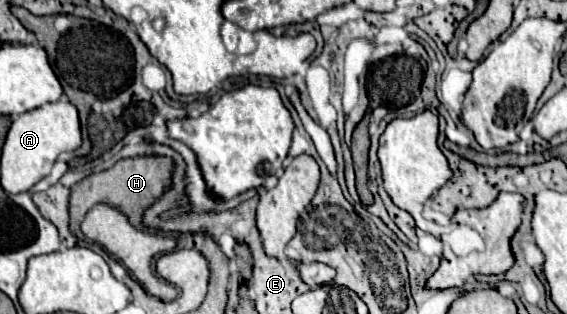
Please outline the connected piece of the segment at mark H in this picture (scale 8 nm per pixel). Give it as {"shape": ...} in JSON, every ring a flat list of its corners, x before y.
{"shape":[[148,154,148,156,134,156,134,158,118,160,112,168,86,176,82,182,78,182,70,188,70,232,74,236,78,236,80,240,84,238,80,234,80,222,84,220,86,212,98,202,108,202,108,204,128,212,132,224,136,228,144,228,142,216,144,216,146,208,158,200,158,194,164,194,168,190,168,186,172,186,172,170,174,170,172,158]]}

